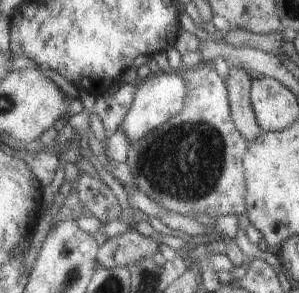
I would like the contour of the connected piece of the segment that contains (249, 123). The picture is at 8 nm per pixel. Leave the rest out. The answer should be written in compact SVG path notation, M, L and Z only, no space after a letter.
M230 68L229 75L226 77L235 127L249 143L257 141L257 137L263 133L251 102L250 92L253 81L245 69Z

